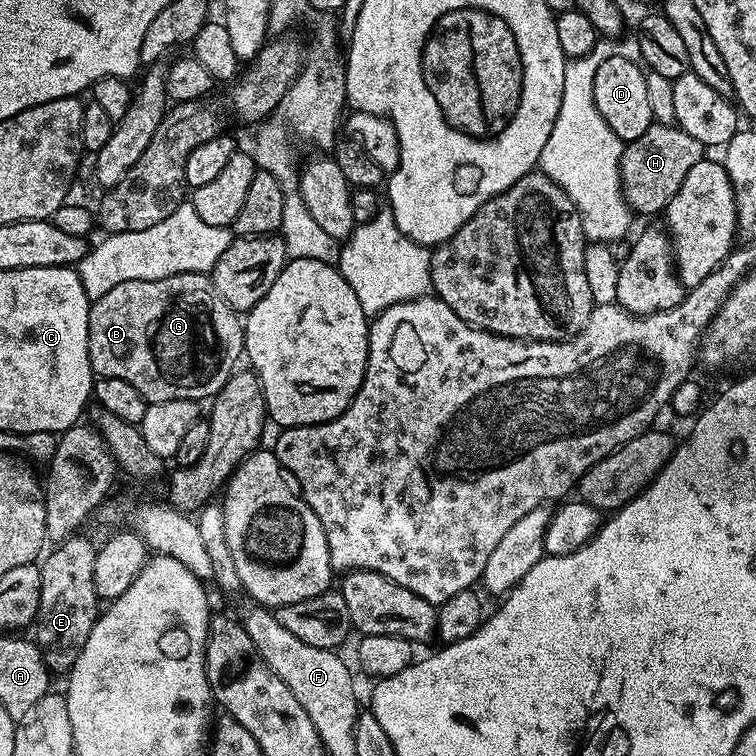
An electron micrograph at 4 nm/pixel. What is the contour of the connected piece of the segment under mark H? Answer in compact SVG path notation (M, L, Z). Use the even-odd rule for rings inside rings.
M653 122L642 138L625 143L620 159L620 191L624 193L624 201L633 213L641 212L644 216L663 213L670 198L674 198L678 186L682 186L686 170L690 170L694 162L705 159L705 156L705 145L690 138L690 134L678 126Z

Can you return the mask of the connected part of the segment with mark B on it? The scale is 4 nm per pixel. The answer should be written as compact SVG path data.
M183 272L170 278L122 282L122 286L114 286L114 290L102 294L102 298L91 301L88 309L88 353L93 373L97 377L126 378L126 382L130 382L130 386L134 386L134 390L138 390L138 394L142 394L142 398L149 404L172 402L172 394L176 392L172 388L166 388L166 384L160 380L148 352L146 332L152 320L166 306L168 298L172 294L188 290L206 290L212 300L214 326L220 332L224 348L228 350L228 358L230 362L239 365L244 356L244 326L241 317L218 294L212 284L211 275L203 272Z

